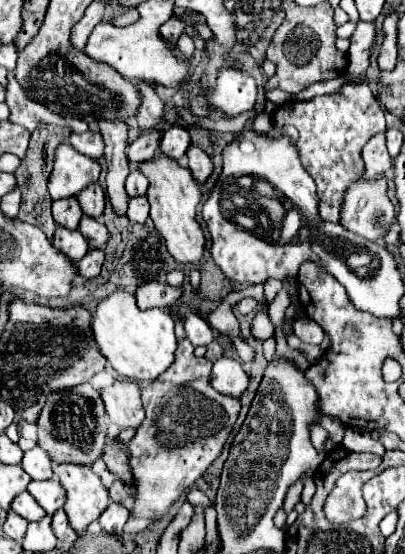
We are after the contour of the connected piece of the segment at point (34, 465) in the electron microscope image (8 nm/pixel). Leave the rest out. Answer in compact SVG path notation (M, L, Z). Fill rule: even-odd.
M34 447L34 449L24 453L22 469L32 479L52 479L52 461L50 461L48 453L40 447Z

